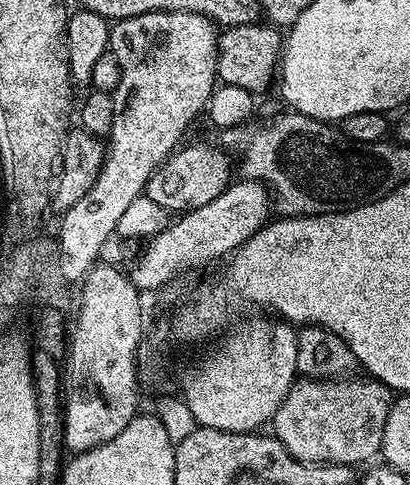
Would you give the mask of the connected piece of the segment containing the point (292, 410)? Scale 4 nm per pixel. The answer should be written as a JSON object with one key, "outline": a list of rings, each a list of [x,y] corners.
{"outline":[[[307,378],[297,379],[296,383],[292,385],[292,388],[286,394],[286,398],[282,402],[282,406],[278,406],[278,410],[274,413],[270,421],[271,431],[274,433],[276,439],[282,442],[282,446],[286,446],[286,450],[294,457],[296,460],[301,460],[304,464],[351,464],[353,466],[359,466],[359,464],[367,465],[369,462],[367,460],[377,459],[380,456],[380,447],[382,446],[382,430],[386,426],[386,414],[390,414],[390,406],[392,405],[394,399],[394,393],[391,388],[387,388],[383,382],[380,380],[374,380],[371,378],[363,378],[364,380],[356,380],[357,378],[341,378],[339,380],[309,380]]]}

